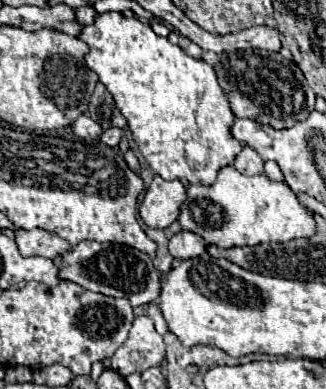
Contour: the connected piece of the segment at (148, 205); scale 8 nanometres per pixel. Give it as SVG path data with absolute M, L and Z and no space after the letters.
M156 175L140 203L140 217L148 227L166 229L178 219L184 199L186 187L180 181L166 181Z

